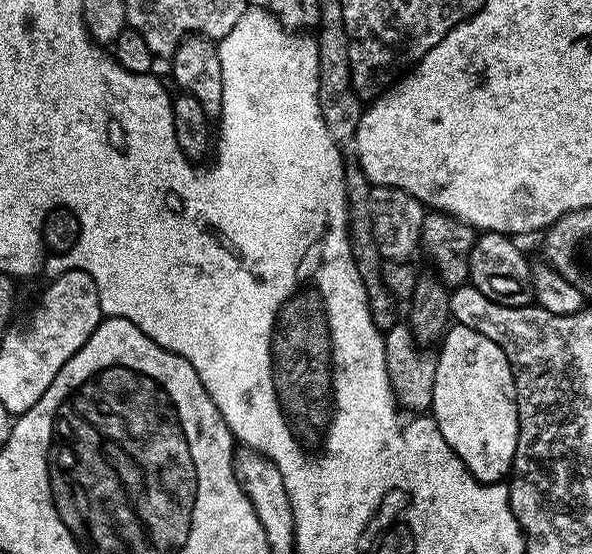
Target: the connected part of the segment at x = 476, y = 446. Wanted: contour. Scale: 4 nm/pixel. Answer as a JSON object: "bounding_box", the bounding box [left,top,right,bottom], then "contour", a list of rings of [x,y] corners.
{"bounding_box":[430,324,519,482],"contour":[[[452,324],[443,335],[442,342],[437,349],[437,356],[439,362],[433,383],[433,403],[430,412],[434,416],[445,443],[453,447],[453,451],[478,481],[502,482],[511,472],[511,463],[515,459],[519,434],[515,376],[505,351],[497,343],[493,343],[493,339],[485,339],[481,331],[473,331],[473,327]]]}

